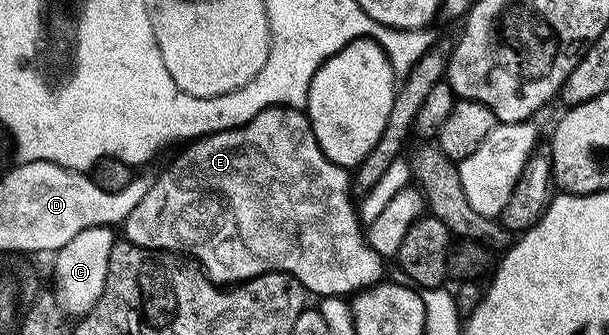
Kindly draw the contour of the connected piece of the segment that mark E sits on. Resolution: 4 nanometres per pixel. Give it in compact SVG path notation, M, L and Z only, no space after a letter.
M272 106L259 112L259 116L255 116L255 120L247 124L207 134L203 138L194 138L185 148L186 150L157 179L155 177L152 179L147 196L143 196L143 200L139 200L139 204L135 204L135 208L131 208L131 212L125 217L124 241L128 245L141 246L144 250L167 250L174 254L188 256L194 263L203 267L212 282L218 284L245 282L248 278L278 270L298 278L310 295L352 296L367 286L377 285L386 277L386 263L380 254L369 249L369 243L363 233L363 223L359 217L358 207L355 205L354 195L351 193L350 171L346 167L327 160L323 148L319 148L315 140L315 132L309 123L309 115L304 109L292 106Z

